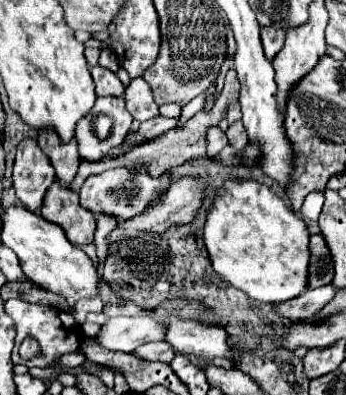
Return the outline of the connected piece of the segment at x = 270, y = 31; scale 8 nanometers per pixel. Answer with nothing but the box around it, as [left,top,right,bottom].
[261,28,285,60]

